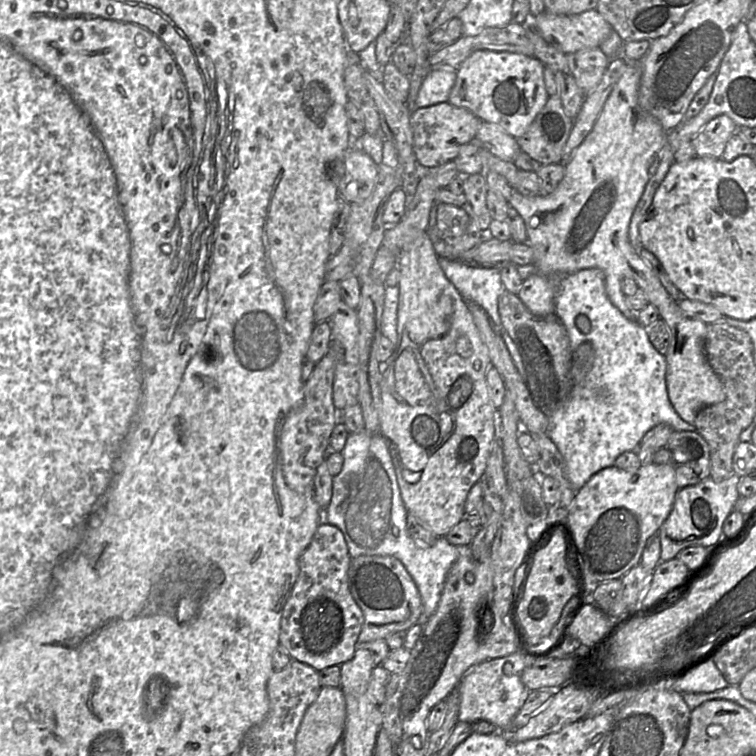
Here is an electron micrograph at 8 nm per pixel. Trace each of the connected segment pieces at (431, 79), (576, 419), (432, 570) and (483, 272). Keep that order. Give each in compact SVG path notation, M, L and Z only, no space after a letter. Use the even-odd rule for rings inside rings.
M441 68L428 70L411 108L422 108L447 102L456 80L456 69Z
M587 268L555 278L557 294L555 314L566 328L572 353L584 342L590 342L595 350L595 360L580 383L574 383L563 406L548 416L547 435L562 454L566 476L575 491L604 468L614 466L616 458L628 451L636 451L644 435L659 424L668 424L674 431L696 431L694 425L685 422L674 410L667 392L666 359L652 345L648 329L635 318L626 317L609 299L605 276L598 268ZM585 315L590 321L590 331L583 333L576 325L576 318Z
M362 430L358 433L349 433L341 453L343 465L340 472L333 476L332 496L329 505L323 510L323 520L342 532L351 558L362 555L393 556L403 563L421 596L423 611L417 623L423 626L438 607L447 573L459 556L458 547L452 545L446 537L438 537L431 547L423 549L409 536L407 509L401 498L387 441L380 432L370 433Z
M441 259L441 267L463 299L480 305L494 325L503 331L498 304L504 290L500 269L469 265L460 260L449 259Z

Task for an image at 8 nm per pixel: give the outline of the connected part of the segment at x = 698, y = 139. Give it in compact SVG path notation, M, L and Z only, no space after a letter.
M727 115L710 120L692 139L698 157L721 158L729 138L738 131L738 126Z

